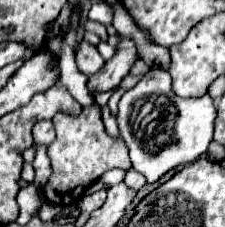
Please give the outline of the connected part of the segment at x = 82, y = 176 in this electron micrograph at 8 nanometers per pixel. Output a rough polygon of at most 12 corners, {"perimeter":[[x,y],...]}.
{"perimeter":[[98,106],[56,114],[44,198],[72,204],[106,170],[132,166]]}

